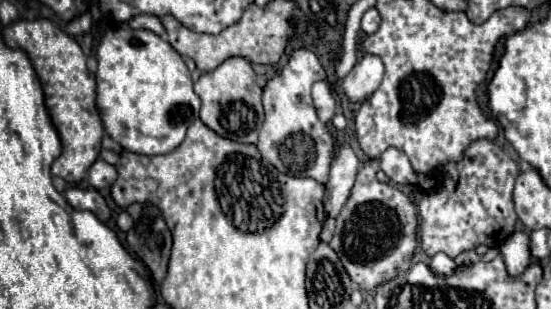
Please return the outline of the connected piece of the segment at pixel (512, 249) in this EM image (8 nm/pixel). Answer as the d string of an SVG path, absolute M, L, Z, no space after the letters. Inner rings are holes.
M515 231L499 249L505 257L505 265L507 265L509 275L521 275L521 271L525 271L525 267L531 263L529 233L527 231Z

